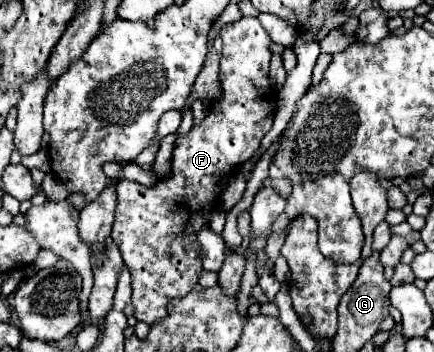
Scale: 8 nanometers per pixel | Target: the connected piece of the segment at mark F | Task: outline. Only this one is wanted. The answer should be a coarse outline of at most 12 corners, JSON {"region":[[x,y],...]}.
{"region":[[222,27],[222,97],[170,179],[120,179],[112,239],[134,317],[198,283],[196,231],[270,131],[272,39]]}

